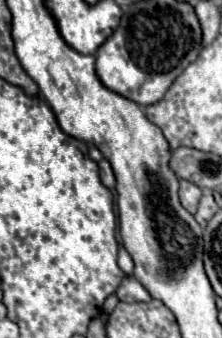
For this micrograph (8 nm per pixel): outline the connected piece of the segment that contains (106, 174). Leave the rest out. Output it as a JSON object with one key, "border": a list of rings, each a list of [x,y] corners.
{"border":[[[102,159],[102,161],[98,163],[98,167],[100,167],[100,179],[102,179],[102,183],[104,183],[104,185],[106,185],[110,191],[114,191],[116,181],[114,181],[114,173],[112,173],[110,163],[108,163],[106,159]]]}

